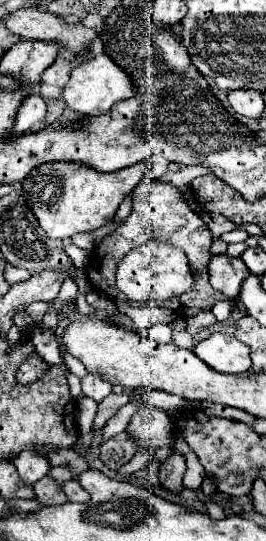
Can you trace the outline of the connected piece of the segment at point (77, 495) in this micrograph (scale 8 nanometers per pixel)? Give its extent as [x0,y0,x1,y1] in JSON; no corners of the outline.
[63,479,89,503]

